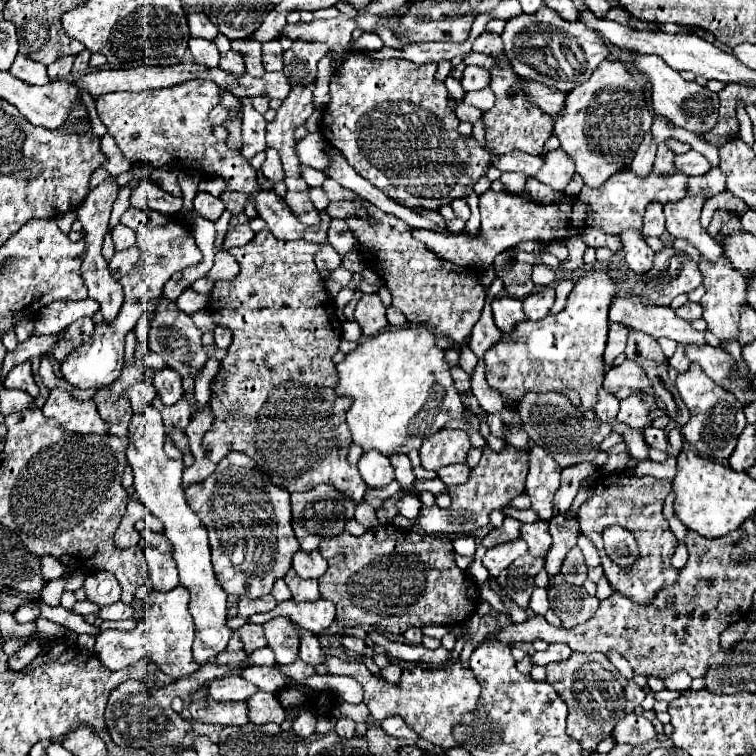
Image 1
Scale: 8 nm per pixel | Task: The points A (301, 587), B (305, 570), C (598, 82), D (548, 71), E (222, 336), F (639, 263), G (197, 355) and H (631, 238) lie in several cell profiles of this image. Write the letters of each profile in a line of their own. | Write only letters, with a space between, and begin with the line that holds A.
A
B
C
D
E
F H
G

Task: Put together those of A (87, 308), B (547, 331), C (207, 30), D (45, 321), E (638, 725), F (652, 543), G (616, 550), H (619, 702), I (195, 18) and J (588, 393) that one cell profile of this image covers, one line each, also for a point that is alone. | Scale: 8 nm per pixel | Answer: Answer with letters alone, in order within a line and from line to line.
A D
B J
C I
E
F
G
H

